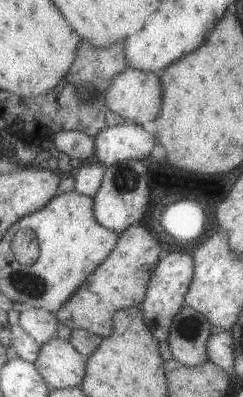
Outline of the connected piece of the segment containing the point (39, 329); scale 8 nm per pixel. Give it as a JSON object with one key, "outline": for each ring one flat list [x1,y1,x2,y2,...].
{"outline":[[30,308,20,312,19,324,37,342,41,344,49,342,53,337,57,337,57,323,60,320,45,309]]}

